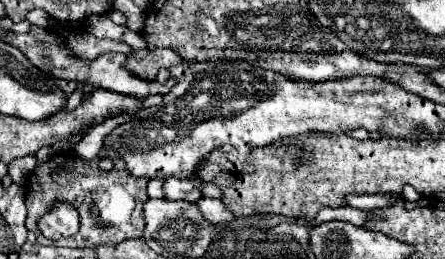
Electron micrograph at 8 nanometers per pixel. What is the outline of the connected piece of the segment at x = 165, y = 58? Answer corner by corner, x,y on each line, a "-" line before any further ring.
145,49
145,51
133,51
131,55
127,55
127,69
143,79
155,79
161,67
171,67
179,63
185,63
185,61
171,49
155,49
155,51

